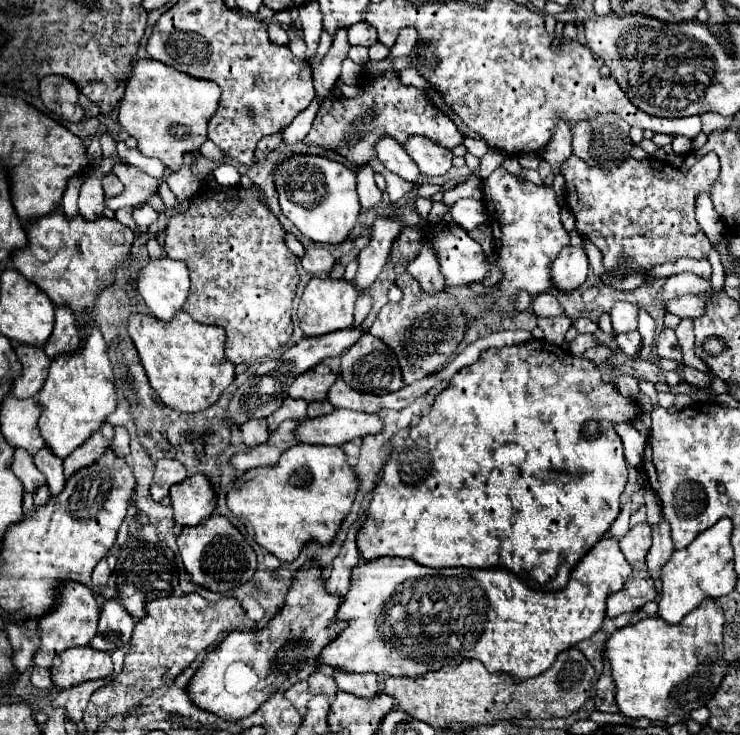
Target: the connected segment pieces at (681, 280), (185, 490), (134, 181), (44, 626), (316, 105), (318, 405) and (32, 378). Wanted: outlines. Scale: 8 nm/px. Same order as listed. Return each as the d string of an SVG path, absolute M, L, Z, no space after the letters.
M680 273L680 275L672 275L662 293L658 295L658 305L662 307L668 299L680 297L680 295L708 295L712 293L712 283L708 279L700 279L698 275L692 273Z
M192 475L170 489L174 521L178 525L198 525L216 507L216 491L208 475Z
M118 161L112 169L112 173L122 181L124 191L118 197L108 199L108 209L118 211L122 207L136 207L148 201L148 197L158 189L158 181L150 177L148 173L140 171L134 165Z
M64 583L60 587L58 595L60 595L60 603L54 607L54 611L38 621L40 647L34 653L34 665L44 667L44 669L52 667L52 661L60 651L64 651L68 647L76 647L76 645L88 645L92 635L96 635L98 617L100 617L100 607L92 595L92 591L86 585Z
M314 99L314 101L310 103L310 107L304 109L304 111L290 123L288 129L284 129L284 133L282 133L284 143L294 145L294 143L298 143L300 139L304 139L304 137L308 135L308 131L310 131L310 125L312 125L314 115L316 115L318 109L320 109L320 101Z
M316 401L316 403L310 403L310 405L308 405L308 417L310 417L310 419L328 415L328 413L332 413L332 411L334 411L334 407L332 407L328 401Z
M18 345L16 355L22 363L22 377L18 377L12 385L12 395L20 399L34 397L48 377L50 359L46 359L44 349L32 345Z

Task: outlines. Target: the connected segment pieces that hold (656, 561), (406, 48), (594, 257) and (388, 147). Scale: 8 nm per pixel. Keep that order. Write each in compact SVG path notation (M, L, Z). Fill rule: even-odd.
M662 517L658 525L652 525L652 547L648 551L648 571L652 577L660 575L662 565L670 559L674 553L672 539L670 539L670 527L668 521Z
M412 27L403 28L400 30L395 46L390 52L390 59L395 59L403 55L410 55L417 42L417 31Z
M582 237L583 245L588 255L588 260L594 274L598 277L602 276L606 270L602 265L602 254L599 249L592 244L588 239Z
M382 137L376 143L376 153L378 153L378 159L382 161L382 165L388 171L396 173L398 177L402 177L402 179L406 179L410 183L416 183L418 181L420 171L418 171L416 163L404 151L404 147L400 147L392 137Z

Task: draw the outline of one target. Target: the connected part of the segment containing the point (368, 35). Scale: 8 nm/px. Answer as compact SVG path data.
M360 21L348 27L348 39L350 39L350 45L360 45L360 47L370 47L378 41L376 29L366 21Z

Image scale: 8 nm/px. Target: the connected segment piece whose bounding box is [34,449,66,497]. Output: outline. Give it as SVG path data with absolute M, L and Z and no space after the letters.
M40 449L34 455L34 463L44 473L44 477L48 481L50 495L56 497L64 489L64 483L66 483L64 473L62 473L62 459L58 459L56 455L52 455L50 449Z

